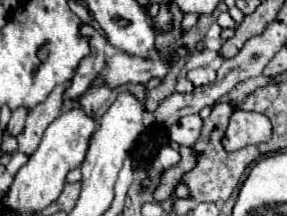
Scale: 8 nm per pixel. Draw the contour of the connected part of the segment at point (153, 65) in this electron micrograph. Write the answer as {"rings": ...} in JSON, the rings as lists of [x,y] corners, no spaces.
{"rings":[[[116,53],[108,59],[106,67],[98,73],[94,83],[104,83],[108,89],[116,89],[124,83],[148,83],[152,77],[164,77],[168,71],[168,59],[152,57],[138,61],[138,57],[126,57],[126,53]]]}

